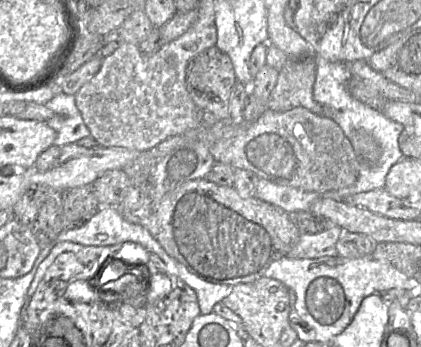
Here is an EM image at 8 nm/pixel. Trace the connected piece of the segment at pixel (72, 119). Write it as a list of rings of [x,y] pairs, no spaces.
[[[57,91],[45,105],[54,113],[54,116],[46,121],[57,133],[54,146],[61,148],[90,137],[90,130],[76,106],[75,95]]]

